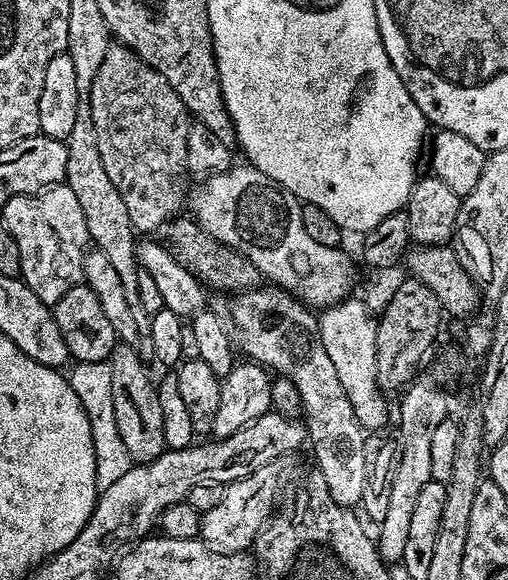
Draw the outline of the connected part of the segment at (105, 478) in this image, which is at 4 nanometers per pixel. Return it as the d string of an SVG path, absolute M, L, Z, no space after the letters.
M108 361L77 362L74 367L73 371L68 371L67 377L91 424L91 440L95 448L95 480L98 491L102 491L111 488L111 484L120 480L135 463L123 444L123 436L119 436L119 424L115 424L115 408L111 401L111 368Z

